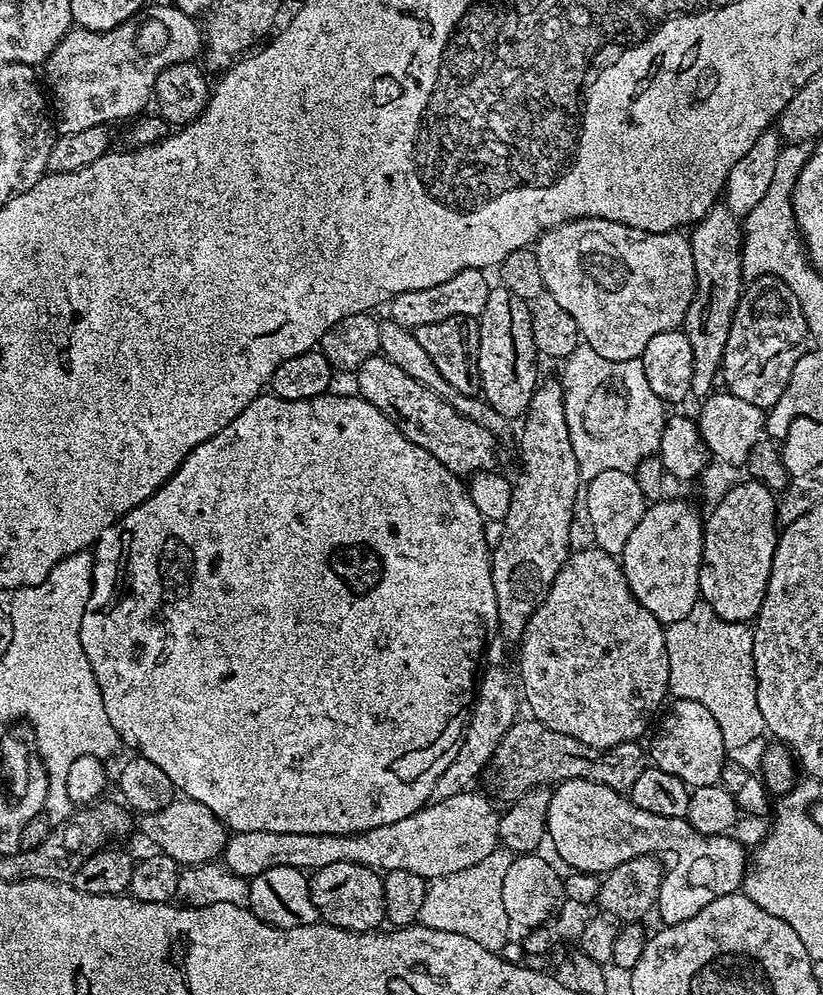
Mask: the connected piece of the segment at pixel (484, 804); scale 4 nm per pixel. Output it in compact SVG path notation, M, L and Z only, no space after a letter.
M476 790L454 794L454 798L432 800L413 816L390 826L378 826L355 836L318 834L278 834L277 832L238 832L228 837L223 863L234 874L251 878L274 866L315 870L330 862L354 862L367 868L389 872L411 870L431 882L440 876L466 870L482 862L500 844L501 813Z

